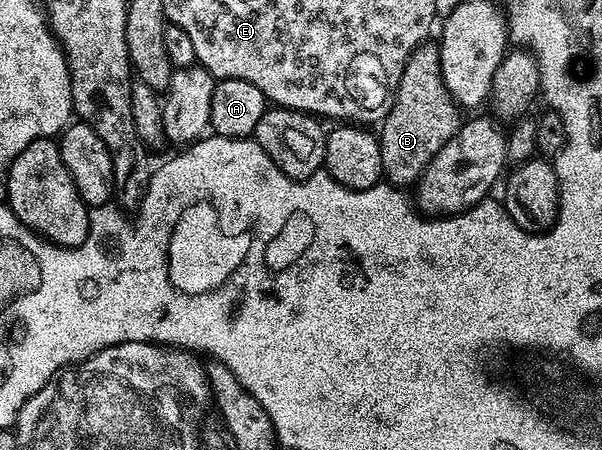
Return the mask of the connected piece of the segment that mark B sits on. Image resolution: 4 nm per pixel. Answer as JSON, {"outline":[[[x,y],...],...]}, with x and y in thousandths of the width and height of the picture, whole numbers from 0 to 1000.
{"outline":[[[719,93],[698,98],[683,120],[669,156],[669,173],[663,173],[650,244],[631,278],[633,378],[638,398],[654,413],[691,411],[709,378],[716,351],[723,351],[723,342],[729,342],[729,333],[749,316],[767,273],[767,242],[752,224],[752,211],[736,182],[731,104]]]}

